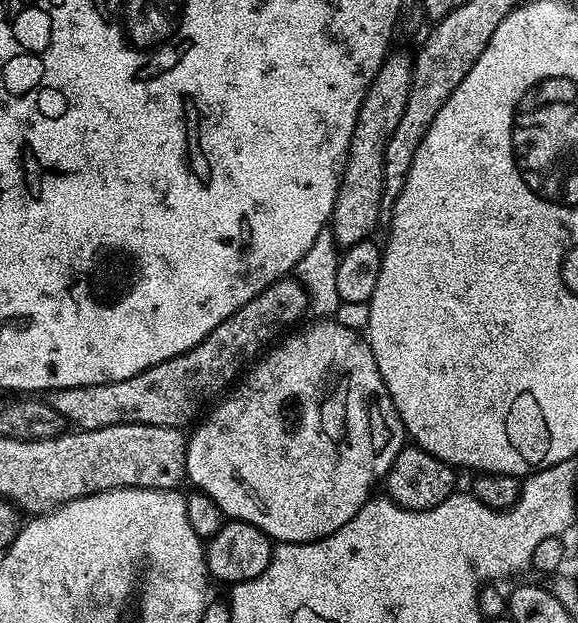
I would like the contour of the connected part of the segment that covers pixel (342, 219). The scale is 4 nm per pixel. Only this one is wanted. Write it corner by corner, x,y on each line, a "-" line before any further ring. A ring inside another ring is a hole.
392,51
383,65
377,70
375,80
369,86
365,98
361,102
361,110
357,114
357,126
353,130
353,138
347,155
347,165
343,171
343,181
339,184
339,193
335,199
335,209
331,212
329,227
335,232
335,241
339,246
359,244
372,235
371,231
379,224
379,212
383,203
383,167
385,166
385,146
389,138
393,138
393,130
401,122
401,114
405,111
407,95
410,92
412,57
403,52

